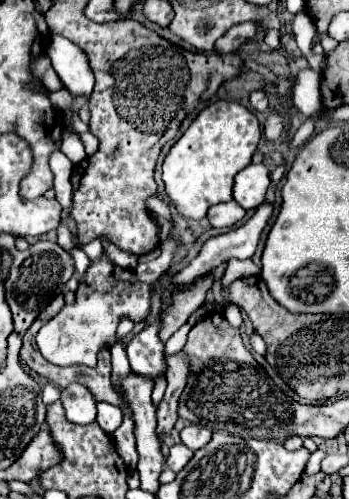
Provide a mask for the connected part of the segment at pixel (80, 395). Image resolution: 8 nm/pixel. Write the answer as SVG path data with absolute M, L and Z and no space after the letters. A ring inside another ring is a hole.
M70 383L68 389L62 389L60 401L66 409L66 419L76 425L88 425L96 419L96 401L88 387L80 383Z

